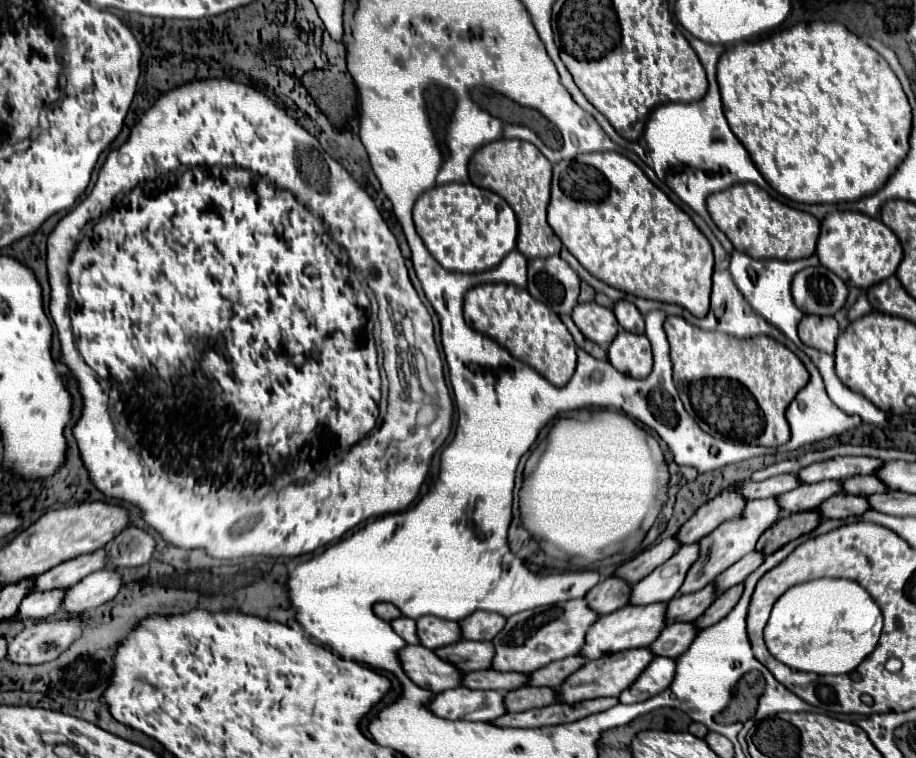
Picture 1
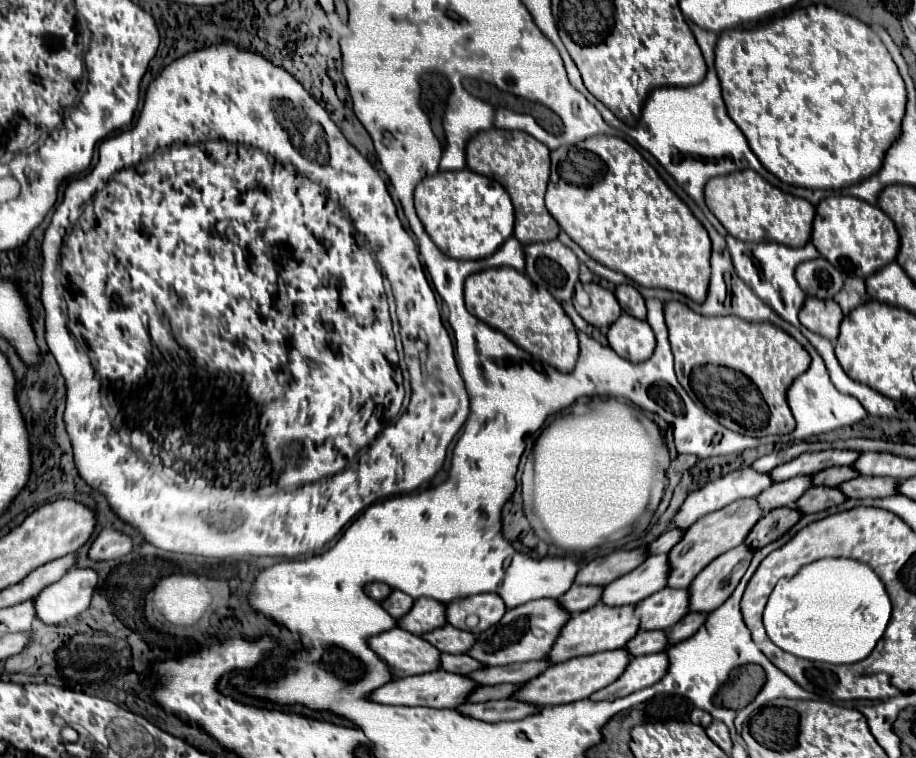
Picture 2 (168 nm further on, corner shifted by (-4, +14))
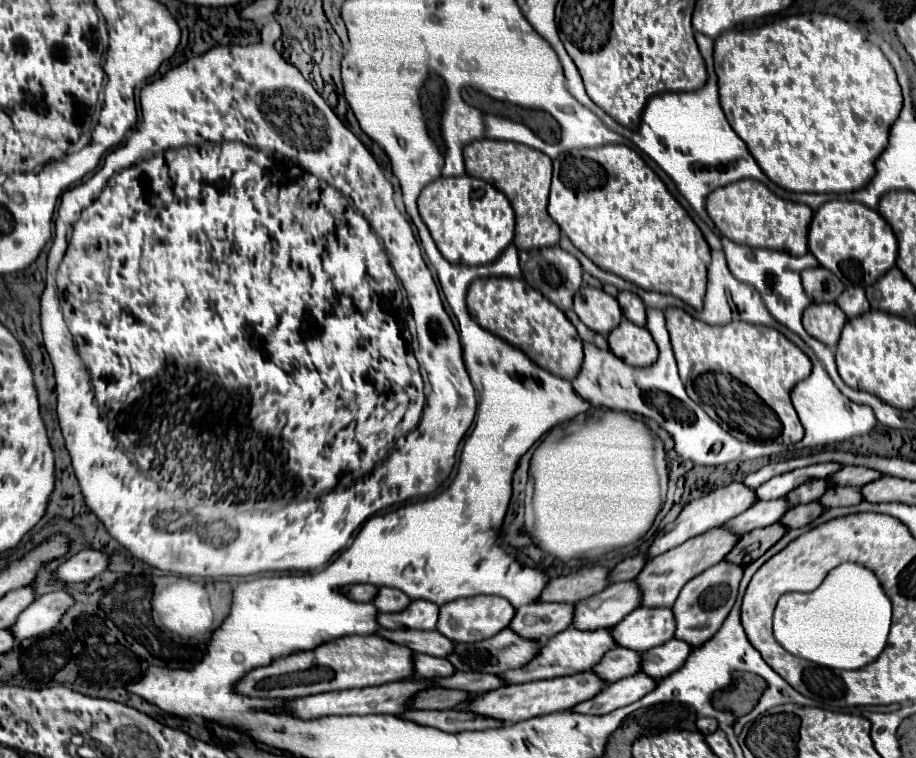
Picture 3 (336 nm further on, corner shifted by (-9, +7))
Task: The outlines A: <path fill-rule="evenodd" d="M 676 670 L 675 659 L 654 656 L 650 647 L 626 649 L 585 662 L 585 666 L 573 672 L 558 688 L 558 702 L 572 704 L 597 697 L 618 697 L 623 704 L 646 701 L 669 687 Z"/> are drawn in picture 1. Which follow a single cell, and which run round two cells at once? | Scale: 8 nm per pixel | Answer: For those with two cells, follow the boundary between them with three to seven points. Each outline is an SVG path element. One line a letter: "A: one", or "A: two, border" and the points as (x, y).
A: two, border (655, 656), (638, 677), (618, 697)

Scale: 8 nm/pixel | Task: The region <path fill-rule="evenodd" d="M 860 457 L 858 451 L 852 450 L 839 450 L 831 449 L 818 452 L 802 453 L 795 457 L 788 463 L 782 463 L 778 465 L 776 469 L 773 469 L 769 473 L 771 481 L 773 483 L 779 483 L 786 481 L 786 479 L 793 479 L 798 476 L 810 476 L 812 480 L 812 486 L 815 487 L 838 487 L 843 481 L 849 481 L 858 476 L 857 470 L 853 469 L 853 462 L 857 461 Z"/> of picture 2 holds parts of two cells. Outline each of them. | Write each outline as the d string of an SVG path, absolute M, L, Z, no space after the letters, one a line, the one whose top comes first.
M831 449L818 452L802 453L788 463L778 465L769 473L773 483L786 481L798 476L812 476L822 469L835 466L853 466L860 457L858 451Z
M835 466L812 474L810 479L812 486L815 487L838 487L843 481L849 481L857 476L857 470L852 466Z

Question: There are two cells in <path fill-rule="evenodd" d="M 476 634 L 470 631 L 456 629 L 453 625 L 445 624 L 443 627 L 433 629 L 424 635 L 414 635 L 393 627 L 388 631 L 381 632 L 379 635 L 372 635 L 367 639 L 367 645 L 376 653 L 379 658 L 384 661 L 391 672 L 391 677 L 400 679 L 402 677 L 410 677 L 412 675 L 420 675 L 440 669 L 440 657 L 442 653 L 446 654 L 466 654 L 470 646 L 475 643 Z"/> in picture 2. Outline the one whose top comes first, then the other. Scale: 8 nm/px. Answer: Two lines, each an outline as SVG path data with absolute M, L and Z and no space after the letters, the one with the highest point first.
M448 624L420 636L421 639L425 639L433 647L436 647L441 654L466 654L470 646L475 643L476 638L476 634L456 629L453 625Z
M397 626L372 635L367 645L386 663L395 679L440 669L441 652L421 636Z

